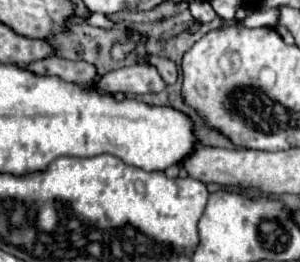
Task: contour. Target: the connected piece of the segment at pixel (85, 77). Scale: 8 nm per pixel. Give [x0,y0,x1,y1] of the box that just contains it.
[29,55,97,83]

